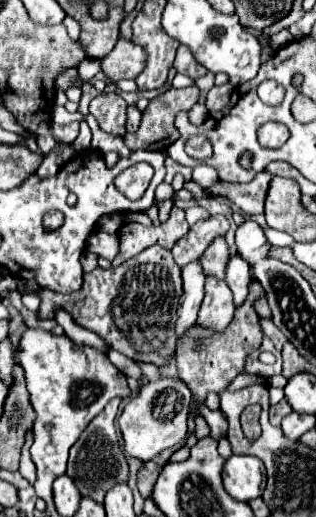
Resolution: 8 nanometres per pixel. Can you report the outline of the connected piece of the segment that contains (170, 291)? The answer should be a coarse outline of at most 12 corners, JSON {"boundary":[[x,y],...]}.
{"boundary":[[149,247],[41,289],[39,319],[67,311],[113,349],[165,363],[181,269]]}

